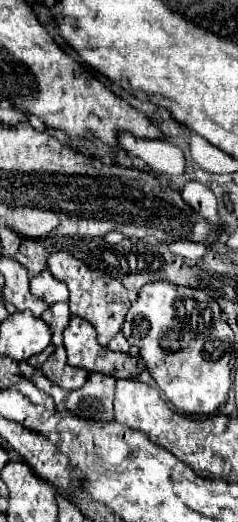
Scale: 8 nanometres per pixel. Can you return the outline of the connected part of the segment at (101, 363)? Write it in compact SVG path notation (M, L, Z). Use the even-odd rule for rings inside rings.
M70 317L70 323L64 329L64 347L72 367L80 367L90 373L106 373L116 379L130 379L140 373L136 357L102 347L96 341L96 329L82 317Z

